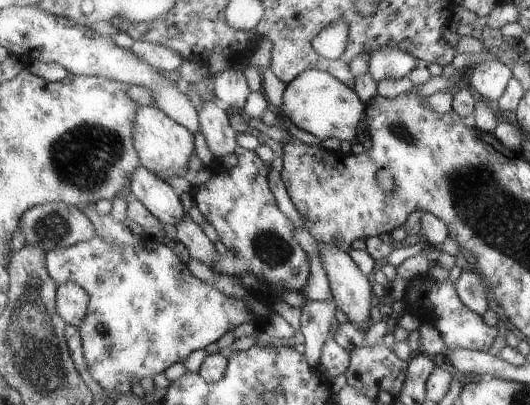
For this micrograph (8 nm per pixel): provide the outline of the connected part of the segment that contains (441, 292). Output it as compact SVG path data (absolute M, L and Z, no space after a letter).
M428 274L414 277L408 283L406 289L407 313L415 316L422 322L428 322L432 327L437 327L442 339L446 342L448 349L469 349L490 351L494 345L494 339L498 336L496 326L486 323L483 315L472 311L467 305L464 305L458 295L456 282L446 278L444 281L437 282Z

